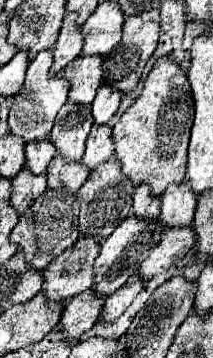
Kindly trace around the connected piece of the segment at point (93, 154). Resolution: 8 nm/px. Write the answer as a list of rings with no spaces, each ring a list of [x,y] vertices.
[[[110,124],[92,126],[88,140],[86,140],[86,152],[82,158],[82,166],[86,166],[90,172],[98,168],[98,164],[104,164],[114,156],[114,142],[112,142],[112,128]]]

